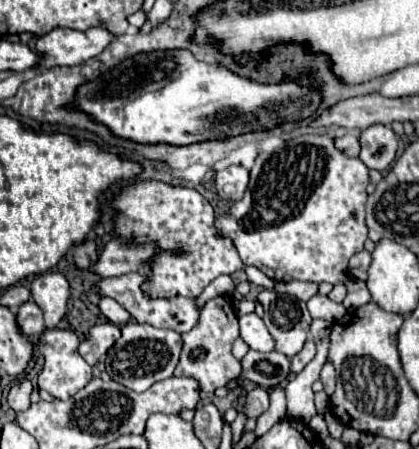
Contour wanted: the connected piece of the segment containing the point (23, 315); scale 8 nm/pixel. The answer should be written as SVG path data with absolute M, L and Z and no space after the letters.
M27 301L27 303L23 303L19 307L19 311L17 311L17 323L19 323L21 331L27 337L31 337L31 339L39 337L43 333L43 329L45 329L43 311L39 309L39 305L35 301Z

